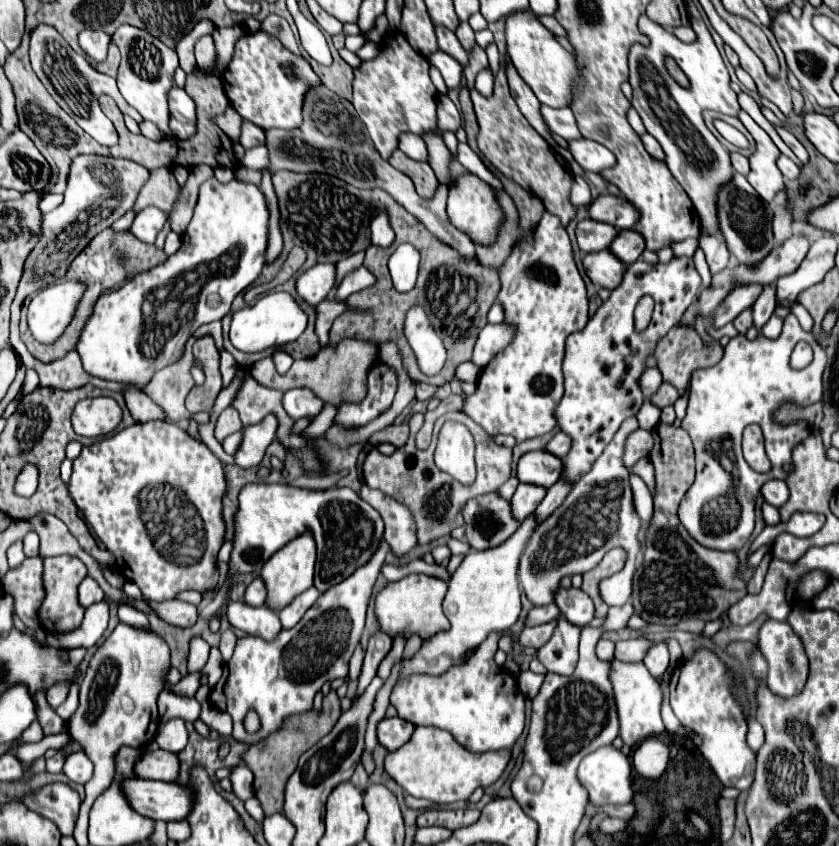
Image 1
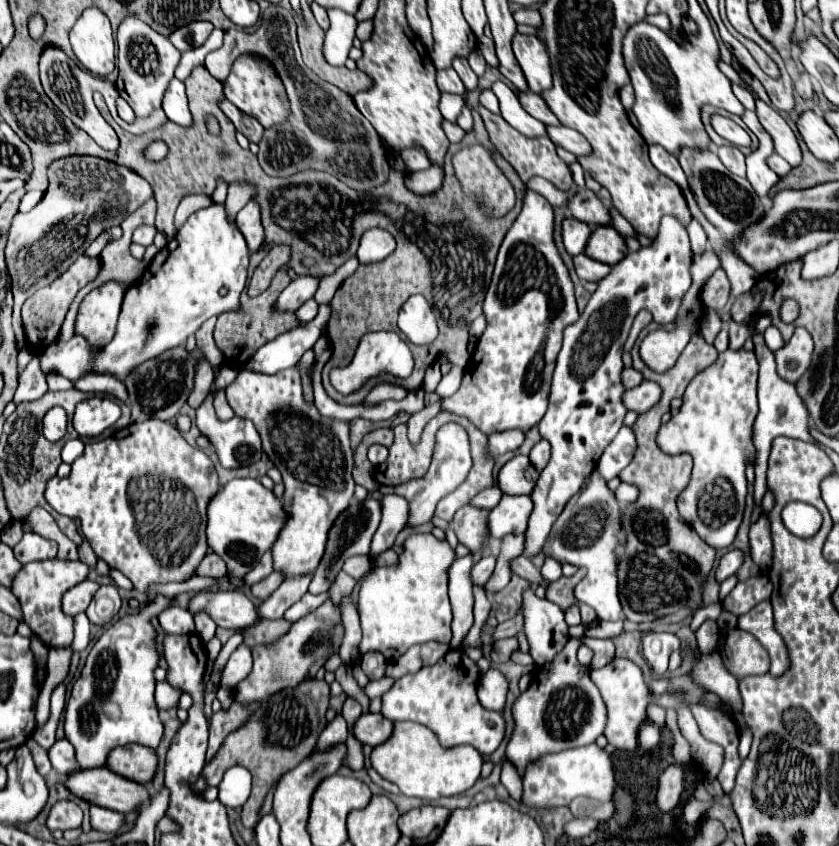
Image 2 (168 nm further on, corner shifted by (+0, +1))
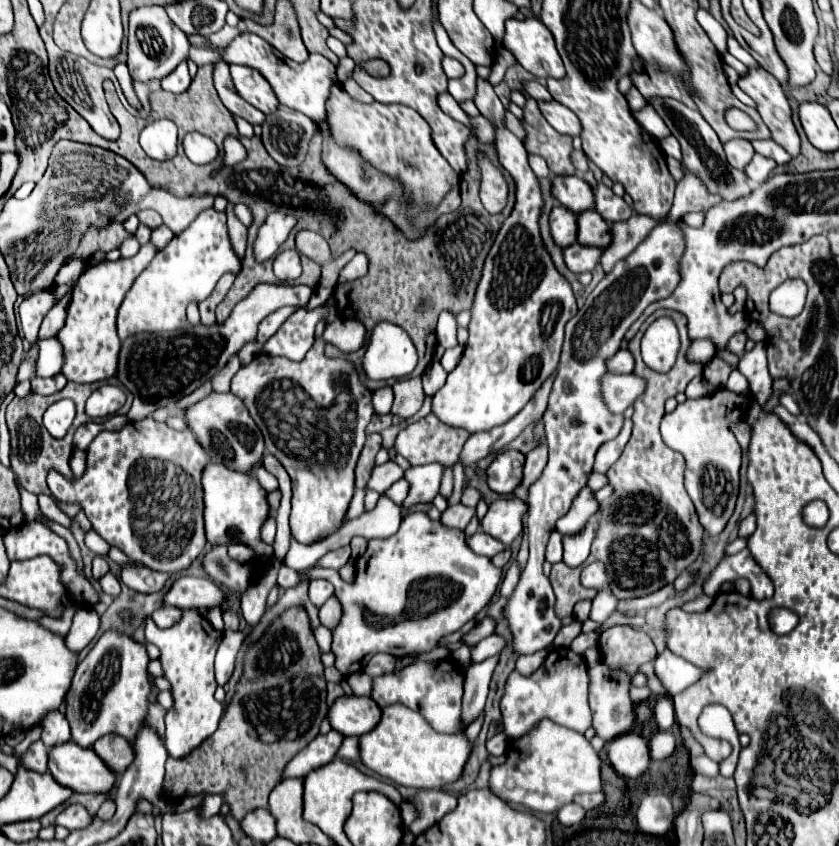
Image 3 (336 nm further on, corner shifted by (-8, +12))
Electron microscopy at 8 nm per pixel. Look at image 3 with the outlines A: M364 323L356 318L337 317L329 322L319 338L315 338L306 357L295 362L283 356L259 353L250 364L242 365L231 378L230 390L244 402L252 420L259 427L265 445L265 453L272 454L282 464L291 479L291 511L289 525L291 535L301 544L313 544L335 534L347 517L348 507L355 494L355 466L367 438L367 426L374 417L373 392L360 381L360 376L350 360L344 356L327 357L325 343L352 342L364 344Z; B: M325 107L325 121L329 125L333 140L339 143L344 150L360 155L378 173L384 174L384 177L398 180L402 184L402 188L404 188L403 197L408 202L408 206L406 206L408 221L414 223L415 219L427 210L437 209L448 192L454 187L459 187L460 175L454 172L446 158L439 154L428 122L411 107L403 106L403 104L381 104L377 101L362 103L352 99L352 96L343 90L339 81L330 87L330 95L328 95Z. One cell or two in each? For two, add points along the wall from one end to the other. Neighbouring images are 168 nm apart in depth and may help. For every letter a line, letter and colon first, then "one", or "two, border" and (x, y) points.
A: one
B: one

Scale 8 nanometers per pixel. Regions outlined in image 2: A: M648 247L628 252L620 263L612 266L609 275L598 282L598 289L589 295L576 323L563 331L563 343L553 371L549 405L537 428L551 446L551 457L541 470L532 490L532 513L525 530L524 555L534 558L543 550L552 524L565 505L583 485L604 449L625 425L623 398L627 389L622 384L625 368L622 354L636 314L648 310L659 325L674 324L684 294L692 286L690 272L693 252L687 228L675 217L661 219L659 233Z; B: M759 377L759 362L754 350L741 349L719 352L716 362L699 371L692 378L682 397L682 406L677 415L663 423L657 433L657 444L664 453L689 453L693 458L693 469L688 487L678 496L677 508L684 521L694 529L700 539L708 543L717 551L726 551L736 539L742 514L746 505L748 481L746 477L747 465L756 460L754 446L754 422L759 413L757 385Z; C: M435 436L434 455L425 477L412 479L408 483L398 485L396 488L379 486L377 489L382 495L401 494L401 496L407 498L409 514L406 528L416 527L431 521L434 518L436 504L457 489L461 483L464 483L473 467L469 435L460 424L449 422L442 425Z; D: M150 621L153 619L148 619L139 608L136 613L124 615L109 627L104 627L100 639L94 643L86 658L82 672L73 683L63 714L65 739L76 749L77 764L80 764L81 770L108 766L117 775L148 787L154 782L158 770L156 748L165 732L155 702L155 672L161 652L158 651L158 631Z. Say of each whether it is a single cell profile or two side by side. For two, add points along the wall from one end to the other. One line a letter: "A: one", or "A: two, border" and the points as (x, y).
A: one
B: one
C: one
D: two, border (155, 749), (139, 743), (123, 744), (114, 748), (108, 754), (107, 765)

